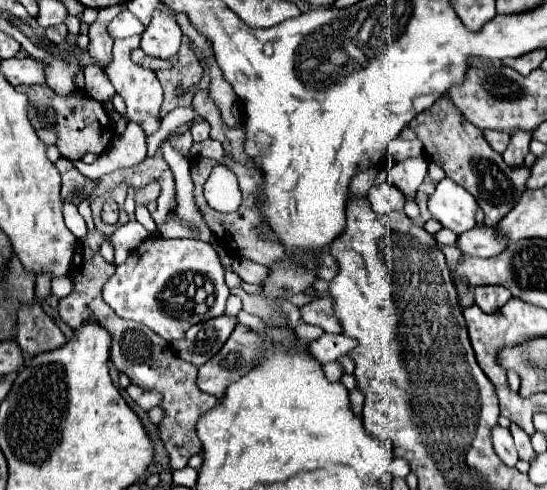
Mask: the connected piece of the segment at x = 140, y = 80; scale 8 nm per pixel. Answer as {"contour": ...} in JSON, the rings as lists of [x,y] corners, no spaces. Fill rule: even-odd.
{"contour":[[[133,35],[133,37],[125,37],[125,39],[115,39],[115,45],[113,45],[113,63],[107,65],[107,77],[111,79],[115,91],[125,99],[127,103],[127,115],[133,123],[141,125],[143,131],[147,135],[155,133],[159,127],[161,127],[161,117],[159,117],[159,109],[161,109],[161,103],[163,103],[163,89],[161,89],[161,83],[157,81],[155,73],[149,71],[149,69],[143,69],[141,65],[133,63],[129,59],[131,51],[139,47],[139,35]]]}

